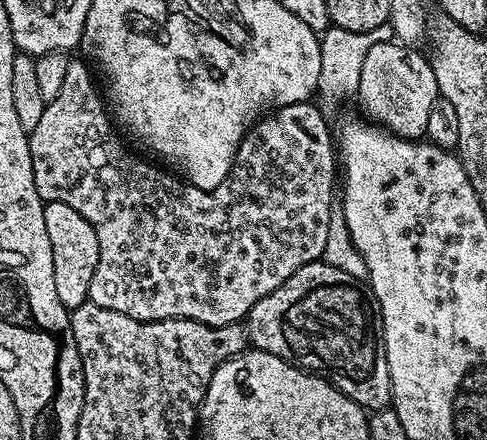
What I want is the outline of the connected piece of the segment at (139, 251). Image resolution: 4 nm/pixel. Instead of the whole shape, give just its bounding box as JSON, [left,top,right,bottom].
[28,61,339,327]

